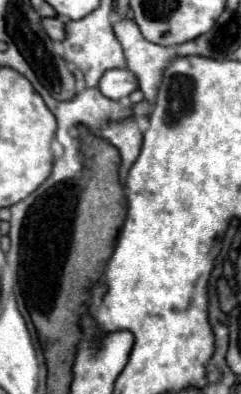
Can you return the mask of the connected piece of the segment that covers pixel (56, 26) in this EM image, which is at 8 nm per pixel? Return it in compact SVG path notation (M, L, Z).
M45 18L43 20L43 28L47 30L49 38L51 40L57 40L57 42L63 42L67 38L67 32L65 32L65 22L61 18Z

